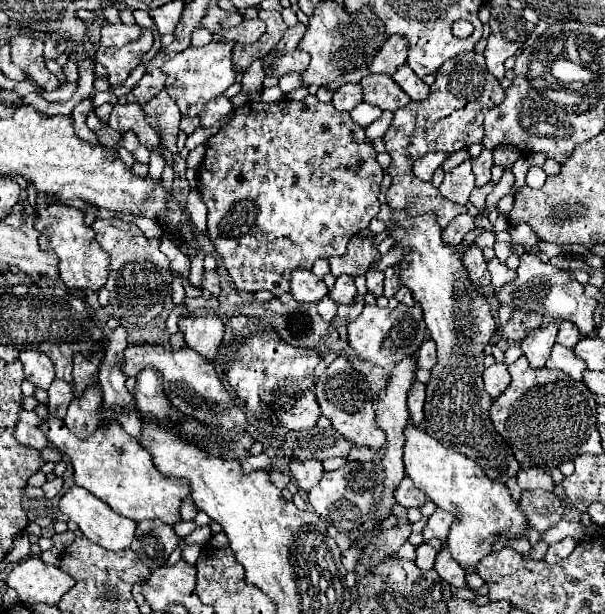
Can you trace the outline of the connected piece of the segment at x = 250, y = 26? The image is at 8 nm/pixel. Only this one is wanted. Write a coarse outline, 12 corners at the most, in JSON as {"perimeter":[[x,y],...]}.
{"perimeter":[[243,18],[219,32],[219,40],[255,42],[265,30],[261,18]]}

